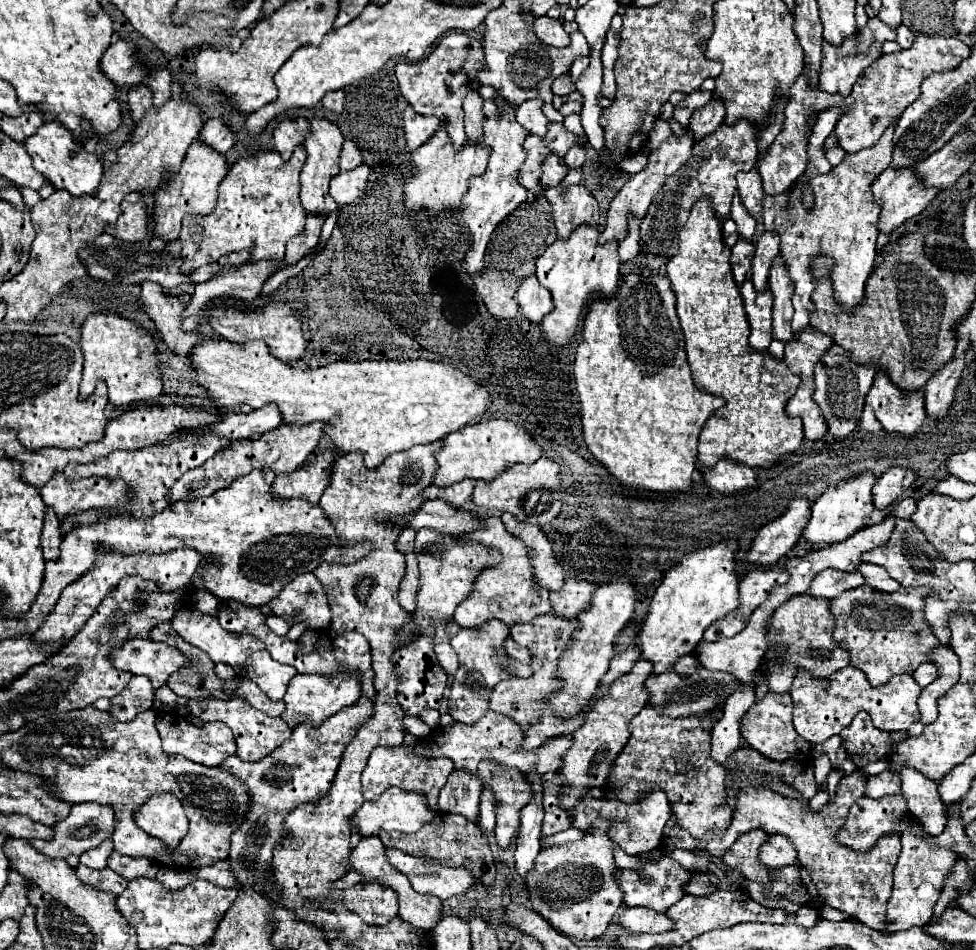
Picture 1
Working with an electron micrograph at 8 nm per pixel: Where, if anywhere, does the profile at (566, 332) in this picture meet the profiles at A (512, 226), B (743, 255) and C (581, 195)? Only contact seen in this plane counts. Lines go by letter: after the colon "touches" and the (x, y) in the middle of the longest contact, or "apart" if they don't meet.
A: touches (541, 255)
B: apart
C: touches (576, 228)

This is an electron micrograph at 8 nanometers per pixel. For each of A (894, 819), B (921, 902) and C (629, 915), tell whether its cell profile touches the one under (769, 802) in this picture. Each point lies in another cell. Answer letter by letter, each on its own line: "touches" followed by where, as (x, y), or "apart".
A: touches (853, 847)
B: touches (892, 884)
C: apart

